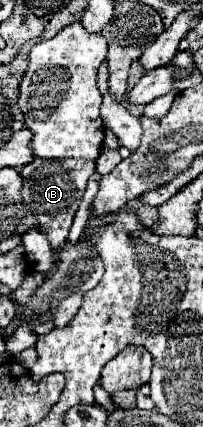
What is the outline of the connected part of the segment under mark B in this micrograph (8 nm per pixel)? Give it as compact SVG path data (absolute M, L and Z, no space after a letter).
M33 159L31 163L19 169L23 177L23 203L35 209L35 215L41 215L41 233L47 237L53 253L55 265L51 265L51 273L45 273L45 279L55 275L59 249L67 241L67 233L73 223L73 215L81 203L87 179L91 177L95 163L91 161L77 161L77 159Z

